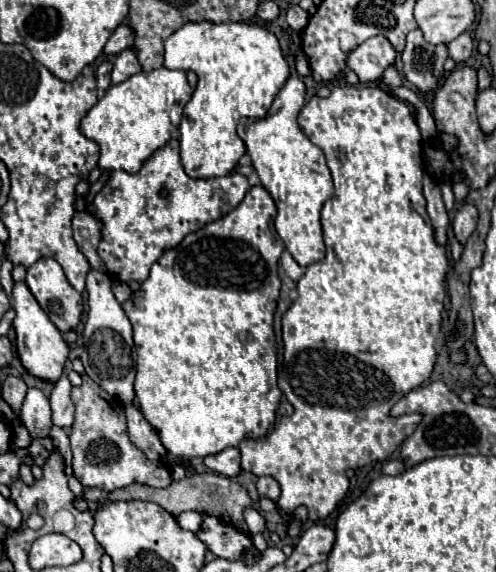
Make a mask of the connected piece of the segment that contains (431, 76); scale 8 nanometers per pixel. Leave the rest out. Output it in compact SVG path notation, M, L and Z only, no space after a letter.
M416 28L406 38L406 48L400 54L402 74L410 84L414 84L422 92L436 90L438 82L444 74L444 60L448 58L446 46L428 44L422 32Z

